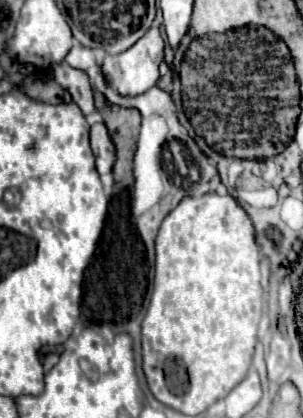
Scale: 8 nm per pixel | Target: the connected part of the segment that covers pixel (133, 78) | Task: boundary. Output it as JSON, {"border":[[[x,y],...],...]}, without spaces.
{"border":[[[152,26],[134,46],[130,46],[128,50],[120,52],[120,54],[106,54],[102,64],[100,64],[100,72],[106,80],[106,86],[118,90],[120,96],[140,96],[146,90],[150,90],[152,86],[156,86],[158,82],[158,66],[164,60],[164,40],[160,36],[158,26]]]}

